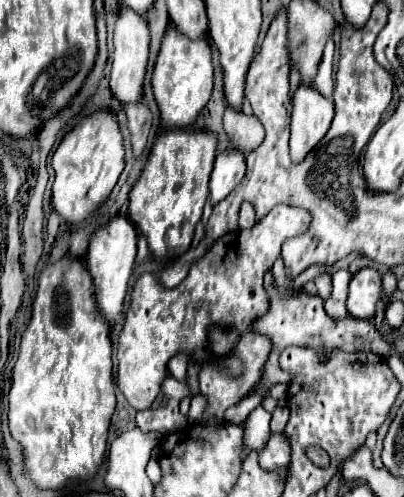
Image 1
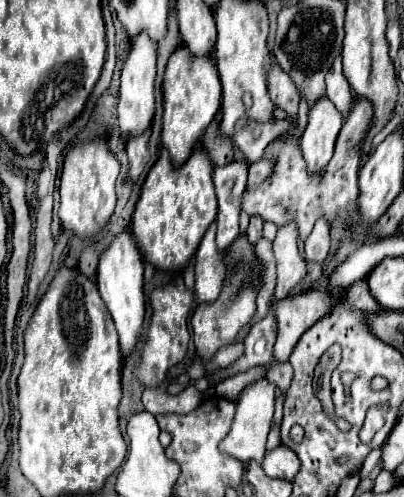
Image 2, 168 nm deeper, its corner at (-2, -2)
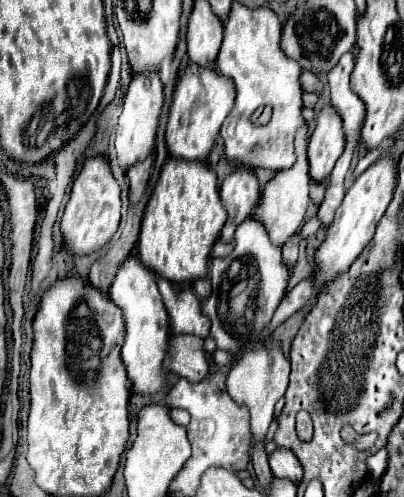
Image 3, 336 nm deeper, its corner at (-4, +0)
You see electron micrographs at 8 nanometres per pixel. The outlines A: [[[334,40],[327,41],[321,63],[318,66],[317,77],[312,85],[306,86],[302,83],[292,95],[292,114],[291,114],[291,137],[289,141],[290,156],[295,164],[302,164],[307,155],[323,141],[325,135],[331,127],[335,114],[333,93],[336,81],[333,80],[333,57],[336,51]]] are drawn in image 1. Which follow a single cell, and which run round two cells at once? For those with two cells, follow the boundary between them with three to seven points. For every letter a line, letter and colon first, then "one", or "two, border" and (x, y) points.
A: two, border (312, 84), (322, 95), (332, 99)

